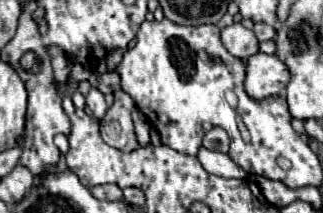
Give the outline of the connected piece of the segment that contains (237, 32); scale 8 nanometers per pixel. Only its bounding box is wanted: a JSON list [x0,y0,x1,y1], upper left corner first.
[221,22,259,60]

